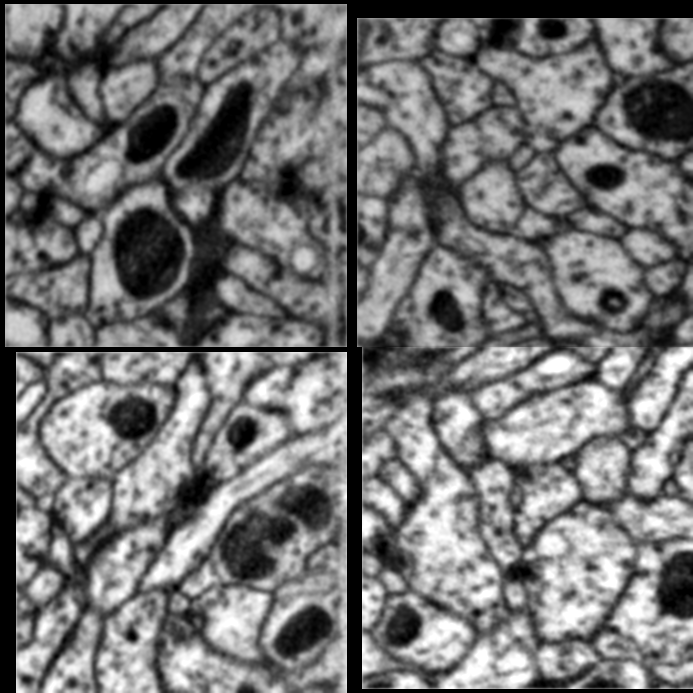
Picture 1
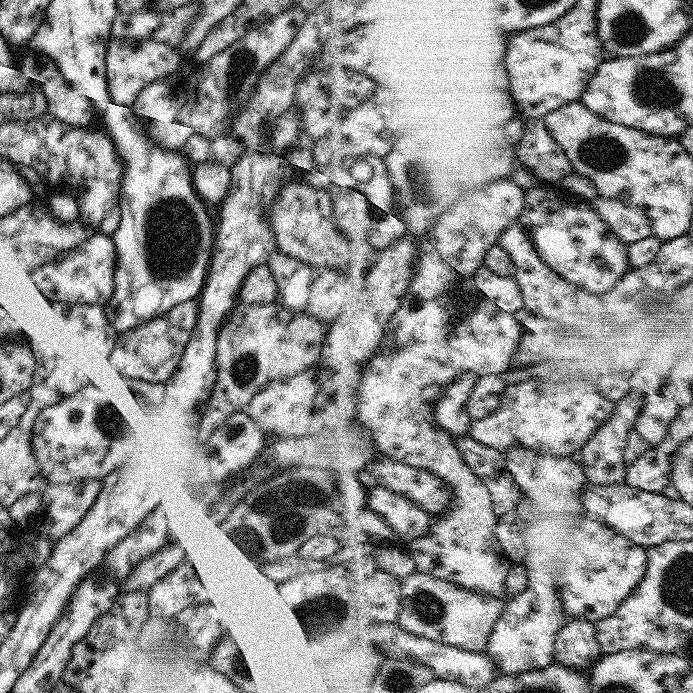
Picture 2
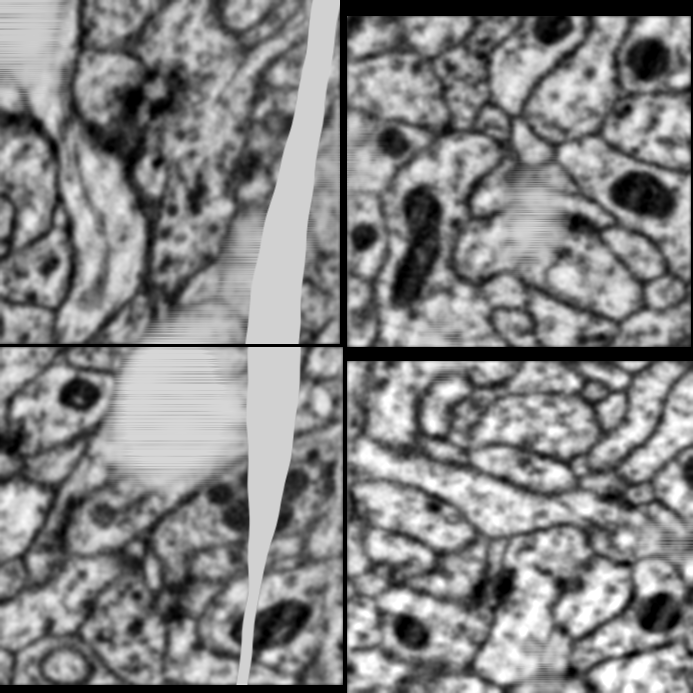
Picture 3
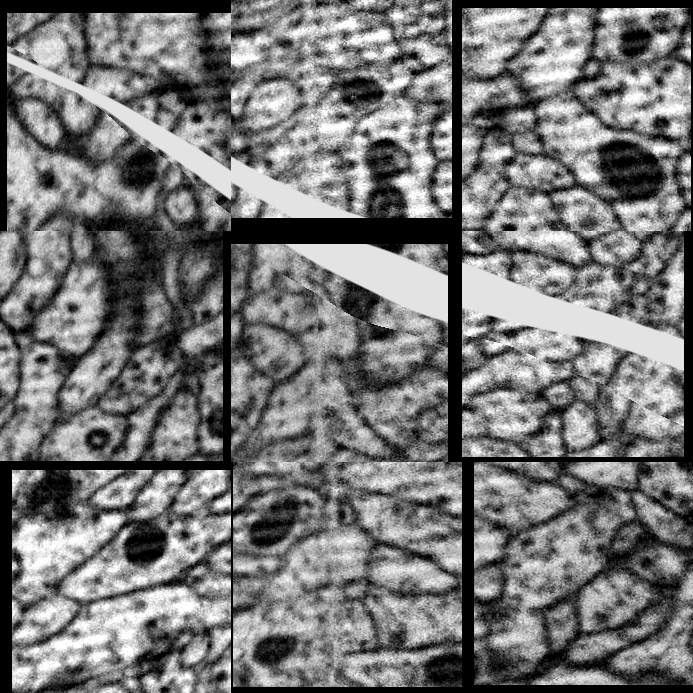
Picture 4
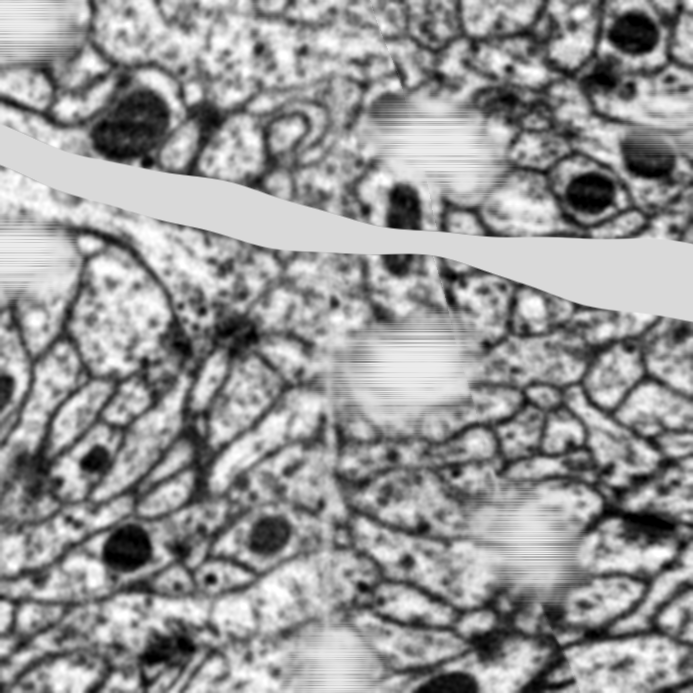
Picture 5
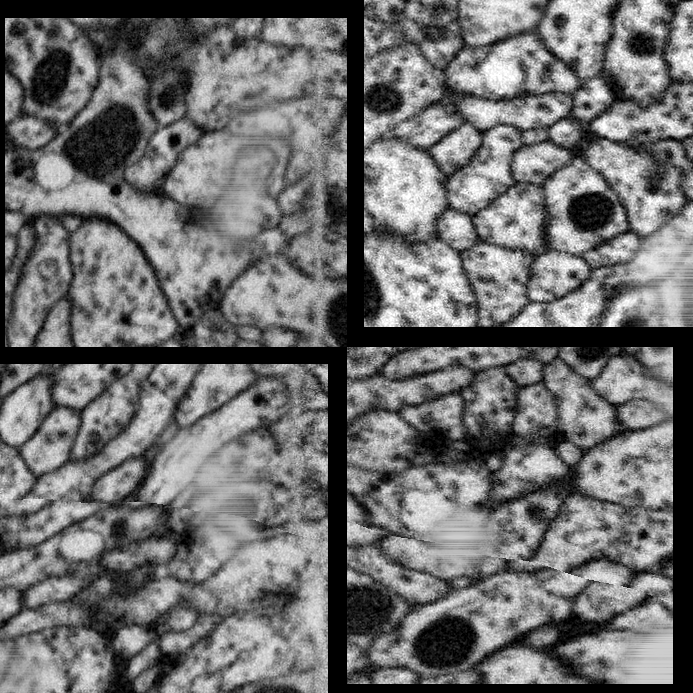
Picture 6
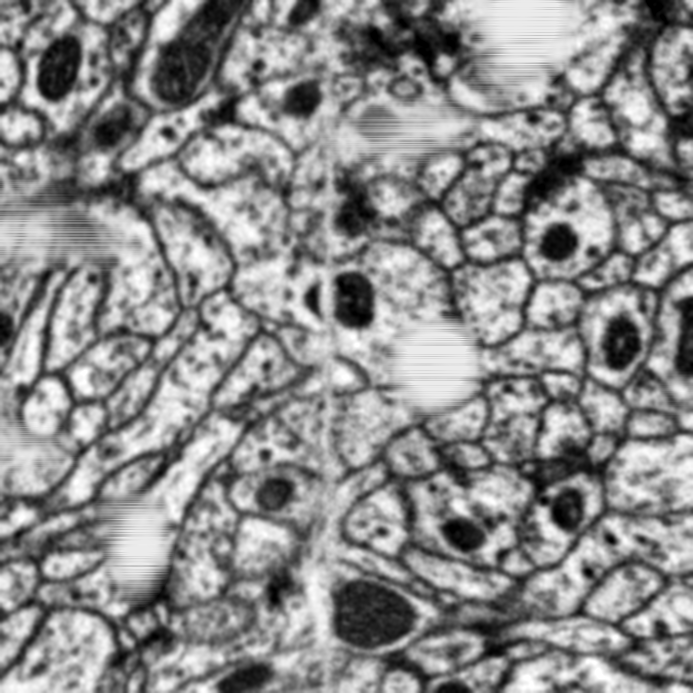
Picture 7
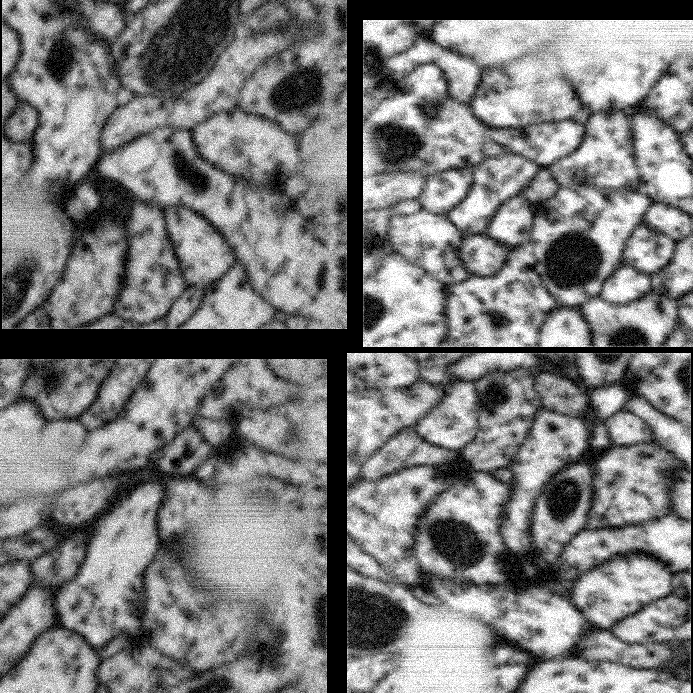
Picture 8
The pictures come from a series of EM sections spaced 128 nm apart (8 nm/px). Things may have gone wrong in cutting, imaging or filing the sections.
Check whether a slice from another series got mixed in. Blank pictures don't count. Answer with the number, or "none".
none

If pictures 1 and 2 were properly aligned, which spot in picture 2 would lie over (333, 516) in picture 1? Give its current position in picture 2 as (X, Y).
(339, 508)

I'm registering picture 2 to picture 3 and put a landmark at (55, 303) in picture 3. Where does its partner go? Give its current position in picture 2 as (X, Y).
(107, 304)

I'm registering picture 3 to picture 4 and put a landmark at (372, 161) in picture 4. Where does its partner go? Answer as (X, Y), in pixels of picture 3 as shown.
(402, 213)

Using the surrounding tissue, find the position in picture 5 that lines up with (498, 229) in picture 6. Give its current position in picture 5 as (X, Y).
(493, 218)

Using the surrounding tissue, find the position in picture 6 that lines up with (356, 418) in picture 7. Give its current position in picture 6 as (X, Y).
(323, 433)

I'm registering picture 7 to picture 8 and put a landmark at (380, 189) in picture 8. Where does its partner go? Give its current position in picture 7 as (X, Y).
(364, 170)

